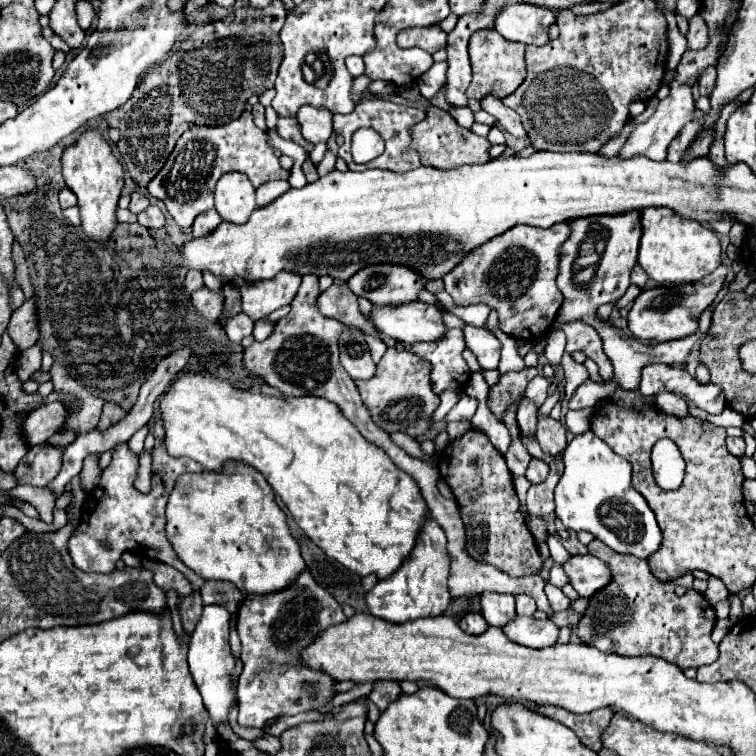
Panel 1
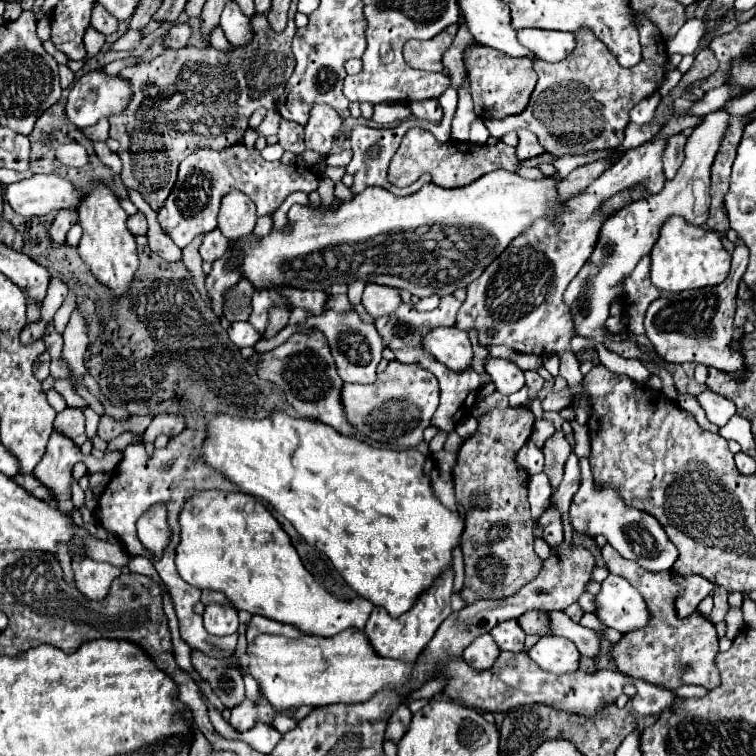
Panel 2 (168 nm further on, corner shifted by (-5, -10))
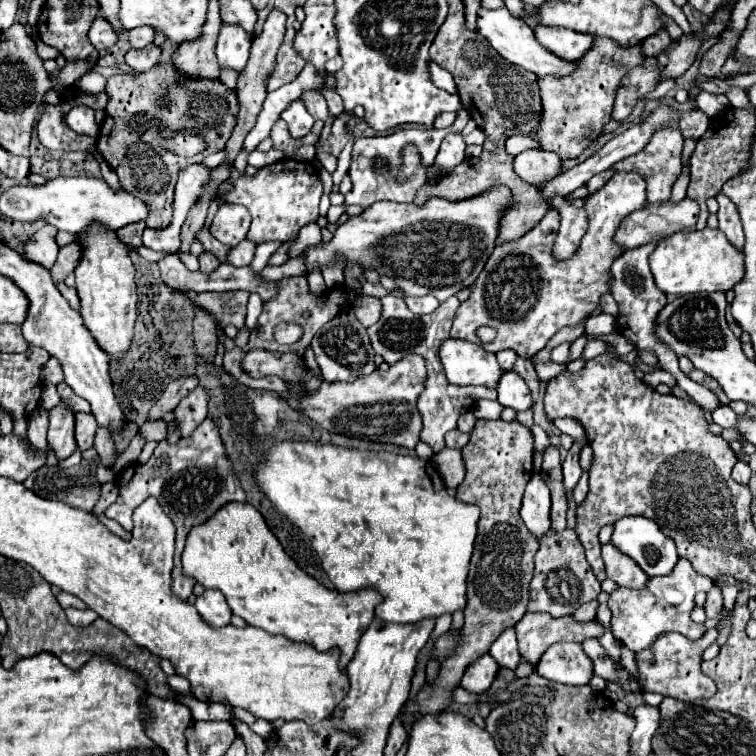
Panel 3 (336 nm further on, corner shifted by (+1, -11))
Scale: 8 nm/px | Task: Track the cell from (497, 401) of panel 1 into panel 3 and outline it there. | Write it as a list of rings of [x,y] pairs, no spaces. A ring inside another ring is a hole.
[[[477,420],[475,428],[471,432],[469,444],[463,448],[463,460],[467,468],[467,476],[463,484],[457,488],[457,498],[475,504],[481,508],[481,520],[479,520],[479,534],[475,542],[475,552],[471,558],[471,568],[469,568],[469,578],[467,578],[467,606],[465,606],[465,624],[461,628],[461,640],[457,648],[441,662],[439,674],[433,684],[425,684],[421,692],[401,708],[399,718],[413,714],[413,718],[421,718],[425,714],[437,716],[447,710],[451,700],[443,698],[453,698],[453,690],[459,688],[461,676],[467,670],[469,664],[473,664],[477,658],[489,652],[491,644],[499,638],[499,634],[505,628],[515,626],[523,614],[527,612],[527,602],[529,602],[529,582],[533,578],[533,556],[539,550],[539,540],[525,528],[519,508],[521,508],[521,498],[525,492],[525,486],[531,478],[533,472],[533,434],[527,430],[523,424],[515,422],[505,422],[505,420]]]

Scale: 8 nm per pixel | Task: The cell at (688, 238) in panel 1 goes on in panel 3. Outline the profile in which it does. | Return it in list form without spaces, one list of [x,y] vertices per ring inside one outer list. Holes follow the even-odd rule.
[[[681,230],[677,234],[667,236],[659,242],[655,252],[649,256],[651,272],[655,276],[655,284],[675,296],[691,294],[691,292],[729,292],[735,284],[743,280],[745,274],[745,256],[737,250],[721,230]]]

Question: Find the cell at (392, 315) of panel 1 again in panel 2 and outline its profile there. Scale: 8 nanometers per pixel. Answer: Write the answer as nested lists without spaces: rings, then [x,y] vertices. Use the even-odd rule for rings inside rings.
[[[435,327],[427,335],[423,335],[421,345],[437,361],[453,371],[465,371],[467,367],[471,367],[471,341],[467,333],[457,327]]]

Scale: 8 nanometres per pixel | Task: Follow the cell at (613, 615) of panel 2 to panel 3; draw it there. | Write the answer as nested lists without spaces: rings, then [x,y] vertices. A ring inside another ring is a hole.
[[[683,558],[677,562],[675,572],[671,572],[671,576],[649,578],[647,586],[641,590],[617,588],[609,598],[609,608],[613,612],[611,624],[613,624],[615,638],[633,652],[651,648],[655,644],[655,640],[667,632],[679,632],[689,640],[699,640],[707,632],[707,628],[705,628],[705,624],[691,622],[689,614],[695,606],[695,602],[693,602],[695,594],[699,590],[709,590],[711,586],[713,586],[713,580],[695,572],[691,562],[687,558]]]

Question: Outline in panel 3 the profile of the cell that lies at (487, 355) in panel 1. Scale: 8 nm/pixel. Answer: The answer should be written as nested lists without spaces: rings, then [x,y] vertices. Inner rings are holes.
[[[505,372],[503,380],[499,380],[499,402],[513,410],[529,410],[533,406],[531,390],[527,388],[525,380],[515,372]]]

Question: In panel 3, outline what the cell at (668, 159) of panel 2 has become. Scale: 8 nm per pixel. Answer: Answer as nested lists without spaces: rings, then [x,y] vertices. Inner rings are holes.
[[[665,126],[665,128],[657,130],[651,136],[649,144],[641,152],[637,152],[637,154],[621,160],[619,164],[615,164],[607,172],[601,172],[599,176],[593,176],[591,180],[587,180],[585,186],[587,186],[589,194],[593,194],[599,188],[603,188],[611,180],[611,176],[615,176],[617,172],[633,172],[635,170],[647,182],[647,202],[649,204],[665,204],[667,198],[671,196],[671,186],[673,186],[673,182],[677,180],[677,176],[681,174],[681,168],[683,168],[681,152],[683,152],[683,136],[681,136],[679,128],[677,126]]]

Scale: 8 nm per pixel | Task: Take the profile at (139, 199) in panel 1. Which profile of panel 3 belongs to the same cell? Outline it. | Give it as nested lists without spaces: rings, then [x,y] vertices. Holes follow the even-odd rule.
[[[135,222],[135,224],[129,224],[127,228],[121,228],[117,232],[117,238],[127,244],[127,246],[133,246],[133,248],[139,248],[141,246],[141,234],[145,230],[145,222]]]

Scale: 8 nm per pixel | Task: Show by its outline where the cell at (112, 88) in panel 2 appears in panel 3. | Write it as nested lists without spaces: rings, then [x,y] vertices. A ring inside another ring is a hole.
[[[75,106],[71,108],[71,112],[67,114],[67,124],[71,130],[75,130],[77,134],[87,134],[87,136],[97,136],[99,128],[95,124],[95,112],[87,106]]]

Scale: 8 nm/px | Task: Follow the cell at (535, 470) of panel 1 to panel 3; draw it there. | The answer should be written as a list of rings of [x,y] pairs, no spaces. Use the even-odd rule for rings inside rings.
[[[533,474],[527,484],[525,496],[523,496],[521,518],[523,518],[525,526],[529,528],[529,532],[535,534],[537,538],[541,538],[543,532],[547,532],[551,528],[549,510],[551,510],[549,488],[539,474]]]

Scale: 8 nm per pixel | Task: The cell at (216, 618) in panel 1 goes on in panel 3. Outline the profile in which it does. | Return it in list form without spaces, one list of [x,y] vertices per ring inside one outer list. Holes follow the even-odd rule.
[[[205,590],[197,598],[195,608],[203,616],[203,620],[209,622],[215,628],[227,626],[229,620],[231,620],[231,608],[229,608],[225,596],[219,590]]]

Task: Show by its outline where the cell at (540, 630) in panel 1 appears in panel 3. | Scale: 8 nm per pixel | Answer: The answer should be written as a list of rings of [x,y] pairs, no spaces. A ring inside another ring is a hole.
[[[577,642],[553,644],[537,664],[537,674],[559,684],[583,686],[593,678],[593,662]]]

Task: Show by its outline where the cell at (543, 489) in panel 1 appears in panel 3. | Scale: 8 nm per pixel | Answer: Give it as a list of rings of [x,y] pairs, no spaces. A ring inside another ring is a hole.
[[[575,440],[571,450],[567,452],[567,458],[563,462],[563,484],[565,484],[565,490],[573,490],[577,480],[579,480],[579,476],[581,476],[581,472],[583,472],[581,466],[579,466],[579,452],[581,452],[581,448],[585,444],[587,442],[577,442]]]

